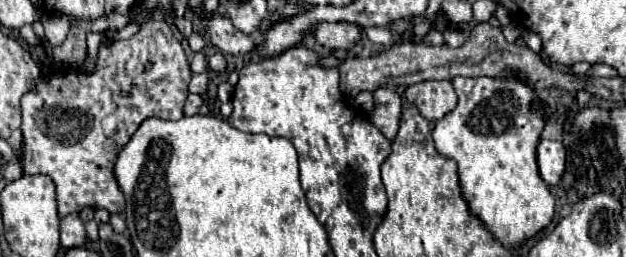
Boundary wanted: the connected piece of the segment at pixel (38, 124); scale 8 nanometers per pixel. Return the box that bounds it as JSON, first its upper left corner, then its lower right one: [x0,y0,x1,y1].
[21,19,191,215]

